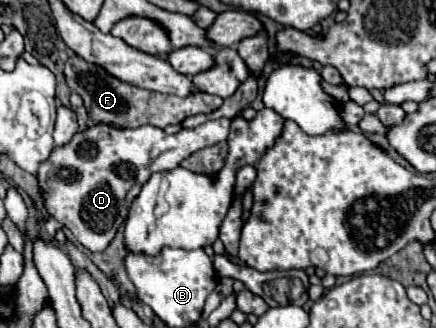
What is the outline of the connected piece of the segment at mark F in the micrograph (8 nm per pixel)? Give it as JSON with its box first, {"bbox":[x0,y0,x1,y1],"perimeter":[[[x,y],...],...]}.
{"bbox":[64,56,222,128],"perimeter":[[[70,56],[64,66],[64,76],[66,84],[72,92],[76,92],[86,106],[88,120],[90,124],[108,124],[114,128],[138,128],[142,124],[152,124],[158,128],[166,128],[168,124],[180,124],[184,118],[192,114],[208,114],[214,112],[220,104],[222,98],[210,96],[206,92],[198,92],[194,96],[174,96],[174,94],[162,94],[162,92],[152,92],[146,88],[138,88],[134,84],[122,82],[108,74],[104,68],[86,62],[80,56]]]}

